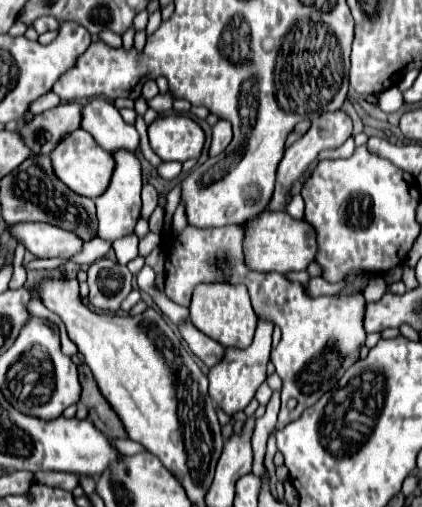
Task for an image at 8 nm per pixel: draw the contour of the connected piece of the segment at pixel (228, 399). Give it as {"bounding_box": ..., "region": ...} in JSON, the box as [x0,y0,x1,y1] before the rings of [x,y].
{"bounding_box":[209,320,273,416],"region":[[[259,320],[253,344],[245,350],[237,350],[237,348],[227,350],[225,358],[209,370],[209,396],[213,398],[217,408],[221,408],[227,416],[241,412],[253,400],[257,388],[265,382],[267,362],[271,352],[271,332],[273,332],[273,324]]]}

